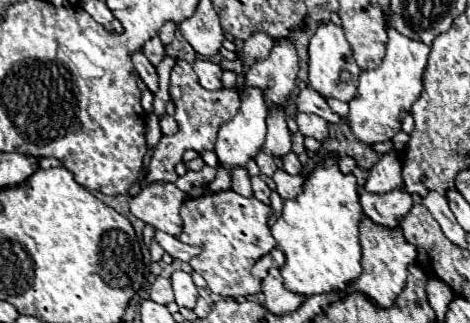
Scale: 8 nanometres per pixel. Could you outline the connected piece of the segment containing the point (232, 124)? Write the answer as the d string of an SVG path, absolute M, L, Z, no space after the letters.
M247 87L243 97L241 97L241 107L237 111L237 115L221 125L219 133L217 133L217 143L215 143L215 153L217 153L217 159L221 163L219 171L217 171L217 177L215 181L209 183L209 193L217 193L217 191L225 191L231 187L231 179L229 179L229 169L231 167L243 167L251 157L255 157L263 143L265 143L265 133L267 133L267 127L265 127L265 117L267 117L267 101L265 101L265 93L259 89L259 87Z

